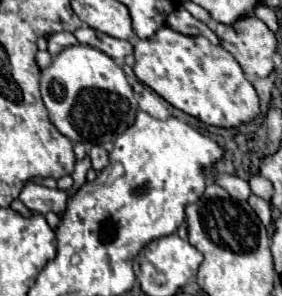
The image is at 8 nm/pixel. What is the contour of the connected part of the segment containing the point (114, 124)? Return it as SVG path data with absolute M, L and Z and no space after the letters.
M68 46L54 56L52 64L42 70L40 92L52 124L72 142L114 142L134 122L138 112L138 100L124 70L92 46Z

